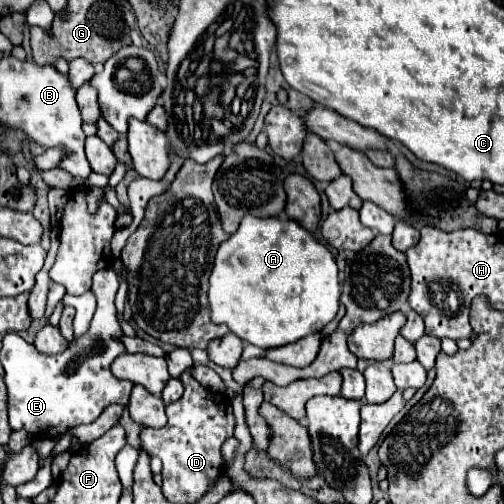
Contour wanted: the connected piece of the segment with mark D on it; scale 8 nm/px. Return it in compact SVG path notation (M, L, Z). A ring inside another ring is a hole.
M191 369L179 379L185 393L179 401L167 405L167 425L161 429L145 427L139 437L141 449L163 461L163 495L167 495L171 503L195 503L207 491L209 483L213 483L223 471L221 445L233 435L235 417L229 397L201 387L193 379Z

